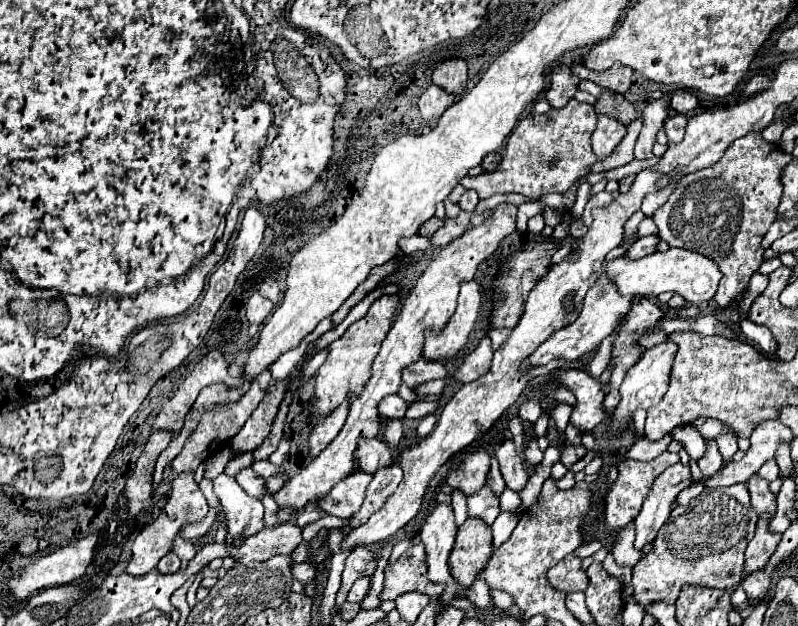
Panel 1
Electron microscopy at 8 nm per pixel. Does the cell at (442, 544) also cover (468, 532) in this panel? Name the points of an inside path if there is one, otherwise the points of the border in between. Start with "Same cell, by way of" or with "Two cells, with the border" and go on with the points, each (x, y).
Two cells, with the border (458, 527), (454, 549), (453, 552), (450, 554), (450, 564), (451, 573), (453, 574), (453, 577), (456, 579), (456, 582), (458, 583), (459, 591)

